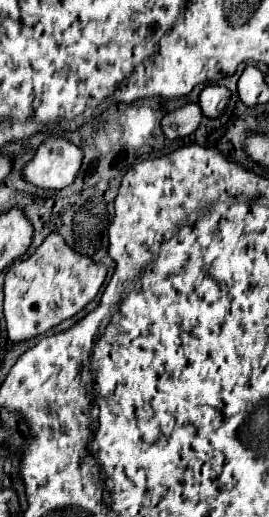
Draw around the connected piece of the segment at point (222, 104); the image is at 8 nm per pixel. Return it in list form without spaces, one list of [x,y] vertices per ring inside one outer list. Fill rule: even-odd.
[[[208,85],[202,89],[200,97],[198,97],[198,105],[202,109],[202,115],[212,119],[212,117],[220,117],[226,109],[230,101],[230,91],[218,85]]]

